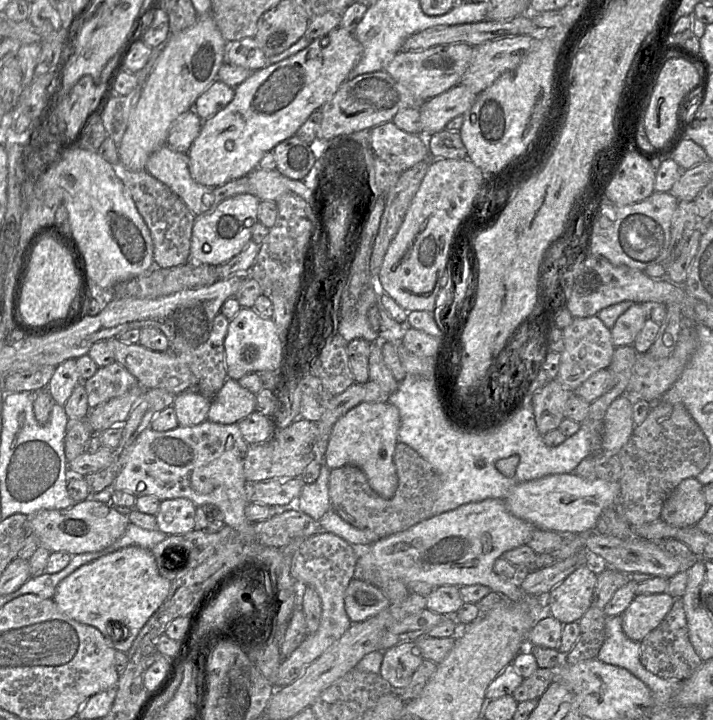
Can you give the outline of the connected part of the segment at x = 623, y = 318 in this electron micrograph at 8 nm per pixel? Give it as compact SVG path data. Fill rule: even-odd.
M634 303L620 315L610 329L614 347L633 345L647 318L648 306L639 303Z

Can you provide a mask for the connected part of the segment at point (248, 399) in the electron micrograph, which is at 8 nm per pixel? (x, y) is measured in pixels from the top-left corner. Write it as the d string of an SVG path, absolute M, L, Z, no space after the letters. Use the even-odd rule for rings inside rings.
M227 376L223 386L211 400L207 420L220 424L237 423L255 411L255 404L255 394Z

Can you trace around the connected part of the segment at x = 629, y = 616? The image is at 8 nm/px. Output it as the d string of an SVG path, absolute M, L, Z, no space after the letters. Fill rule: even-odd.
M665 593L636 595L621 614L625 635L641 642L662 622L673 602L674 598Z

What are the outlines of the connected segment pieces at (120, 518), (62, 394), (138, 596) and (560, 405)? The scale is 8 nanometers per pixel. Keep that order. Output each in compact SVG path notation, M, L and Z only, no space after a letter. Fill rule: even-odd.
M87 499L76 503L74 506L62 510L42 510L29 517L29 530L37 536L40 546L51 552L67 552L70 555L97 552L112 545L123 535L129 525L129 518L112 508L111 503L102 503L97 500Z
M68 359L56 366L47 390L55 403L64 406L74 388L81 382L76 359Z
M129 546L76 569L57 585L52 599L68 617L96 628L116 651L127 653L170 587L171 581L160 575L150 550Z
M556 379L533 394L531 402L538 432L545 435L558 429L564 419L565 405L574 391L564 388Z

